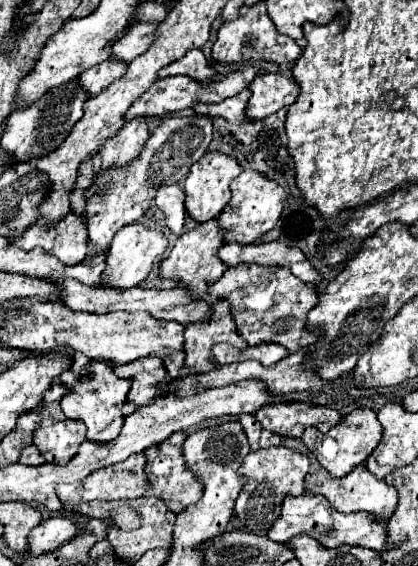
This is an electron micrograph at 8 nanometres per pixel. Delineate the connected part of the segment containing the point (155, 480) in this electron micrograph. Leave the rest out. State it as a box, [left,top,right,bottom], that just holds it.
[146,432,202,514]

